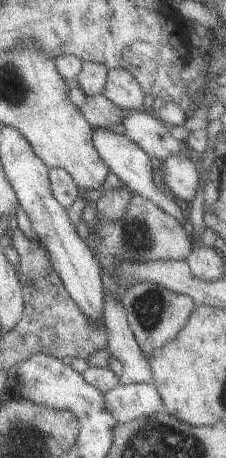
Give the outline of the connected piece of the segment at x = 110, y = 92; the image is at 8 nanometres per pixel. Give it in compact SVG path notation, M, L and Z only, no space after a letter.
M123 68L110 69L107 72L102 95L124 111L145 109L142 104L145 96L142 87L134 76Z

